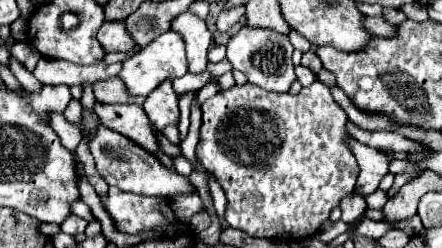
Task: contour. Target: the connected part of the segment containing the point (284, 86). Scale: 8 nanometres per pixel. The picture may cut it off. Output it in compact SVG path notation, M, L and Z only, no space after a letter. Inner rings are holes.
M241 27L239 33L231 37L227 45L227 59L231 61L233 69L239 69L241 73L245 73L249 83L259 85L261 89L267 89L267 91L277 91L277 93L287 93L291 83L295 81L291 55L293 55L293 45L289 43L289 37L271 33L271 29Z

